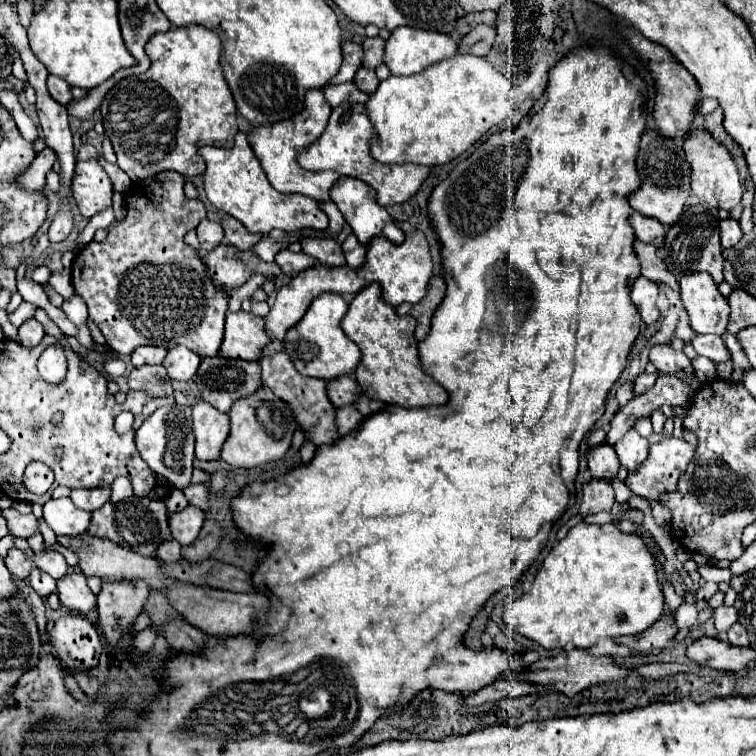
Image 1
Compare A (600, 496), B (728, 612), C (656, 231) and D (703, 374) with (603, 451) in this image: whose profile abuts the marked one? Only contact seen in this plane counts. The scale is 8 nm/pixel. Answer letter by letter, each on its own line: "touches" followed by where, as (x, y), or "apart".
A: touches (602, 478)
B: apart
C: apart
D: apart

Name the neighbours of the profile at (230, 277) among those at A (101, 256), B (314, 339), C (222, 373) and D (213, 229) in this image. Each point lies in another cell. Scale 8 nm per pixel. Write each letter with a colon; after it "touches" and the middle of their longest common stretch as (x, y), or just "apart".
A: touches (208, 273)
B: apart
C: apart
D: touches (213, 247)

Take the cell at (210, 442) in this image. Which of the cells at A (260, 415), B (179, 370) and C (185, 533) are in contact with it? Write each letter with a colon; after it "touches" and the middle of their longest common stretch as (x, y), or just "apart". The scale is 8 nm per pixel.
A: touches (226, 436)
B: apart
C: apart

